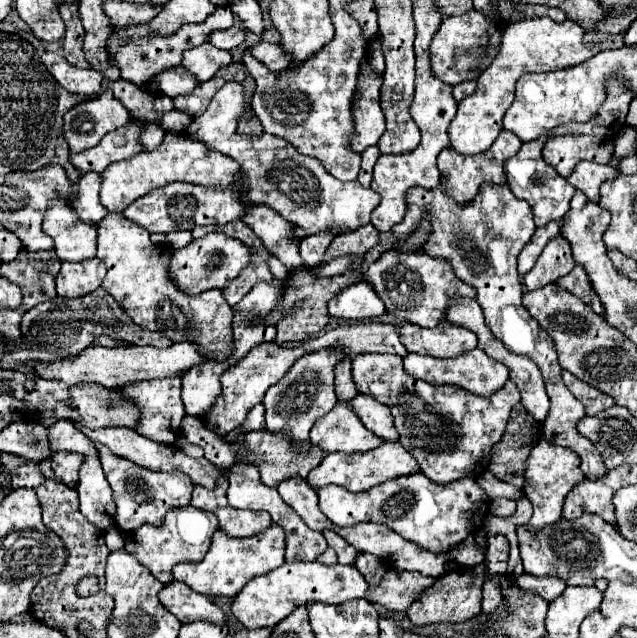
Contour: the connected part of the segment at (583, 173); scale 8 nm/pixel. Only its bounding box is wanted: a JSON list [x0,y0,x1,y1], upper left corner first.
[567,160,619,202]

